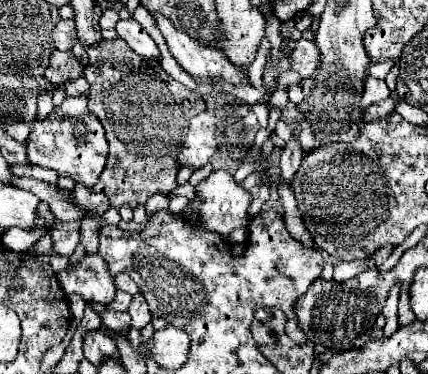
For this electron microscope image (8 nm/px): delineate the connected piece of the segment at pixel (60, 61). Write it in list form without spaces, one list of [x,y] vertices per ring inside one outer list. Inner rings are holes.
[[[55,50],[51,54],[51,62],[45,70],[45,80],[51,82],[53,88],[59,88],[63,82],[67,80],[73,80],[73,78],[79,78],[83,74],[83,64],[71,54],[71,52],[59,52]]]

